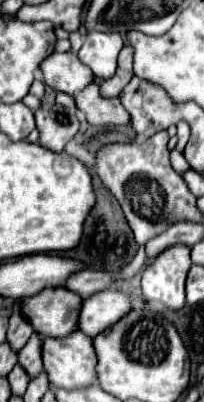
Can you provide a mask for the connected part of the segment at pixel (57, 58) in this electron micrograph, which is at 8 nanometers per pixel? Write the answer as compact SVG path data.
M53 53L41 63L45 85L53 87L55 91L65 91L75 95L77 91L85 89L93 81L93 73L85 67L75 53Z

